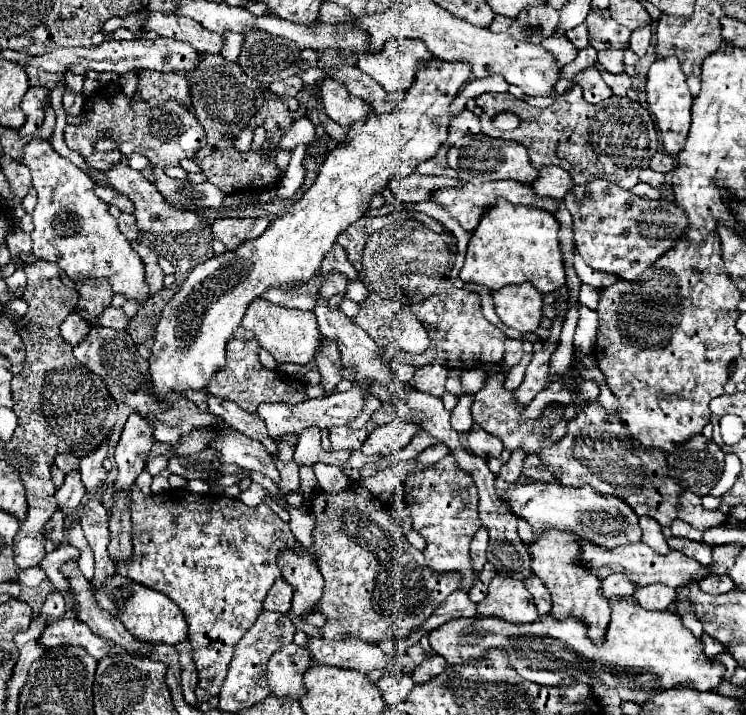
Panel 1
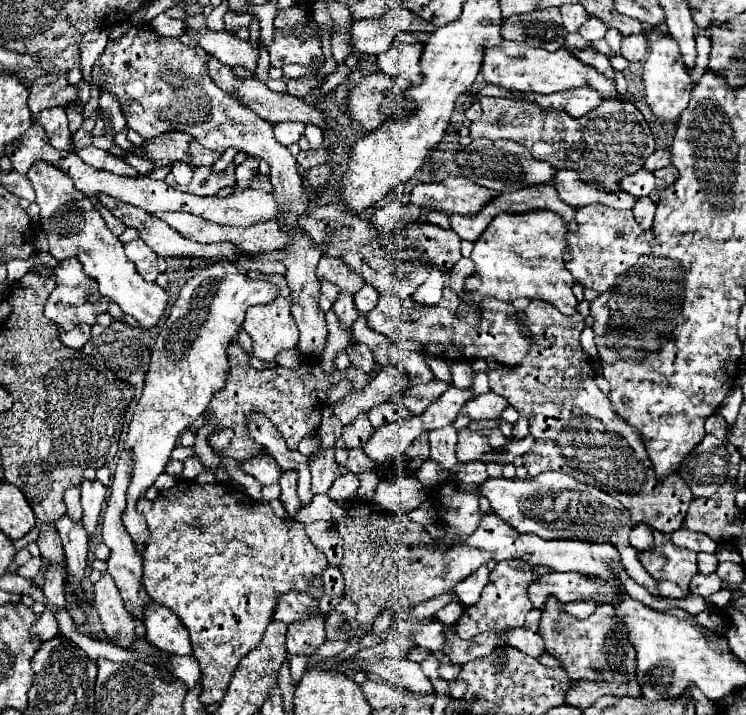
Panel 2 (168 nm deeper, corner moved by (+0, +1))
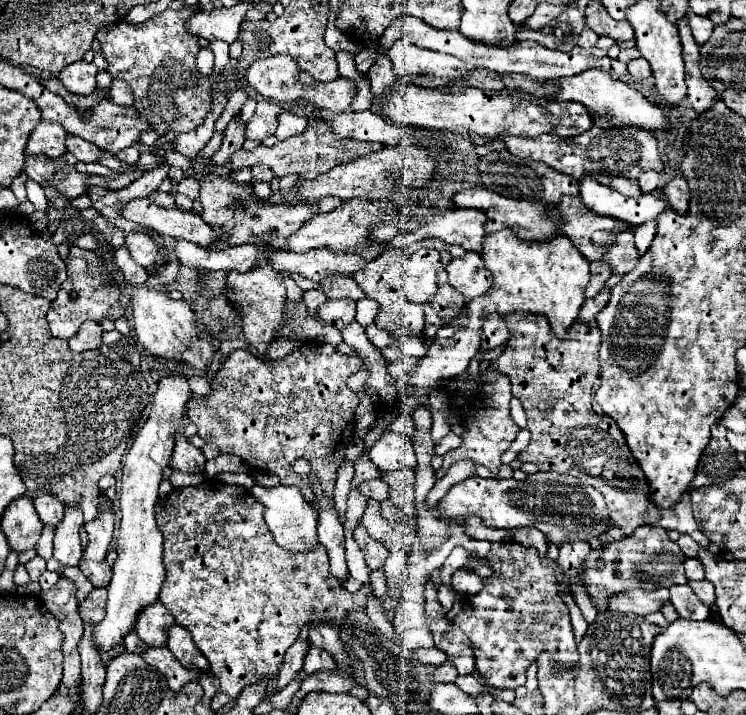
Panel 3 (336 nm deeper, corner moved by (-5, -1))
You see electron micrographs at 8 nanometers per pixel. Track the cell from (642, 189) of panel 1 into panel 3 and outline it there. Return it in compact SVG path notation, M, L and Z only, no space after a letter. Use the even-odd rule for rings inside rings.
M655 220L643 222L635 228L635 246L637 246L639 254L647 252L647 248L651 246L651 242L655 238L655 232L657 232L657 222Z

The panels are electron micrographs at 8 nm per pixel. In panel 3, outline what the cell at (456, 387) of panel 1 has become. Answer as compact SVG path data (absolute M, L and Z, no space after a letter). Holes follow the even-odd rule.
M403 338L403 342L401 342L401 352L405 354L405 356L413 356L413 358L423 358L425 356L425 352L427 352L427 346L421 342L421 340L417 340L417 338Z

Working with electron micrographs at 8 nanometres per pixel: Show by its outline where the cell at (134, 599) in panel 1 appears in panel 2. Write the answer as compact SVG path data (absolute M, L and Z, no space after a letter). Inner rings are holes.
M150 602L150 606L144 612L146 612L144 618L146 640L152 646L156 646L166 654L178 654L178 656L192 654L188 630L174 612L168 612L162 604L156 602Z

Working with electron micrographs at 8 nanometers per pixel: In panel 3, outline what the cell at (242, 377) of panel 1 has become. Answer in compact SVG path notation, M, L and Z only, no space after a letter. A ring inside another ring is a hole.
M306 343L293 354L267 366L259 356L247 350L235 350L221 366L217 376L211 380L211 392L207 396L193 396L187 406L187 418L197 424L199 436L217 446L221 452L235 454L247 466L260 472L277 474L281 484L293 484L301 490L303 498L313 504L315 496L309 486L309 478L293 472L293 460L305 458L311 462L311 472L319 478L323 492L333 498L335 478L339 464L345 462L345 446L353 438L355 430L355 408L359 398L349 390L347 378L359 372L363 366L355 354L339 354L329 343Z

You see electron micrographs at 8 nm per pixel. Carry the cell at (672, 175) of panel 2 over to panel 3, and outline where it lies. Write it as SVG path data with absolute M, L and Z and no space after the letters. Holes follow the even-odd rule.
M675 176L675 178L663 188L663 192L665 192L669 204L671 204L675 210L679 210L679 212L687 210L689 188L687 188L687 180L685 180L683 176Z

